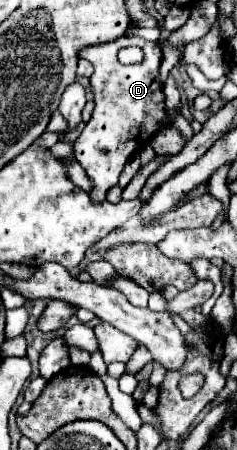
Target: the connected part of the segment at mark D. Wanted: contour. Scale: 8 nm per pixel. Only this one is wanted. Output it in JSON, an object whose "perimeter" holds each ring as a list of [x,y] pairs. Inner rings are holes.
{"perimeter":[[[123,36],[111,44],[101,44],[101,46],[91,46],[89,50],[81,50],[79,56],[89,60],[95,68],[91,76],[95,110],[75,142],[75,158],[81,162],[81,166],[85,168],[87,176],[93,182],[91,198],[95,202],[101,202],[105,200],[107,190],[117,184],[123,166],[141,148],[141,138],[145,144],[157,134],[157,130],[161,130],[171,120],[165,112],[165,94],[159,80],[161,46],[157,42],[147,42],[143,38]],[[127,46],[143,48],[143,62],[123,66],[117,60],[117,52]]]}

